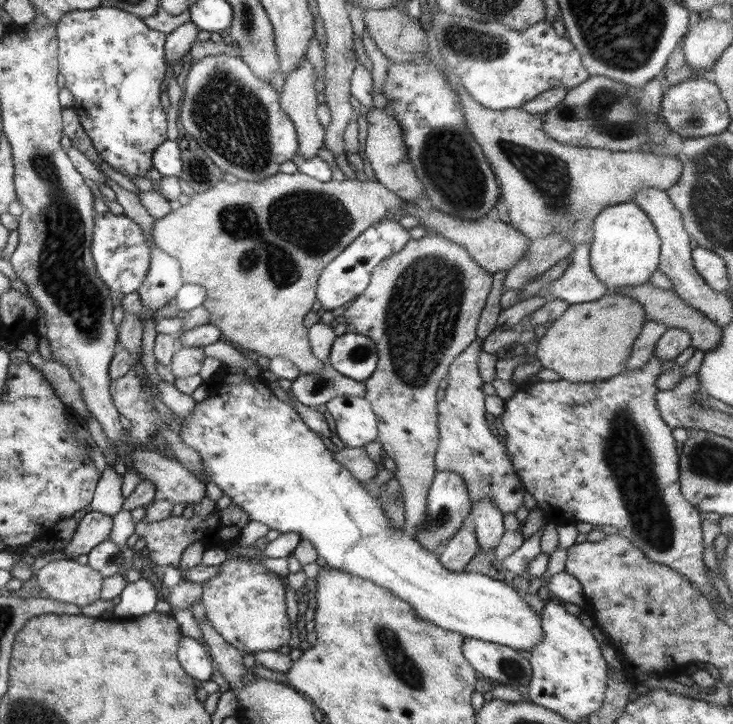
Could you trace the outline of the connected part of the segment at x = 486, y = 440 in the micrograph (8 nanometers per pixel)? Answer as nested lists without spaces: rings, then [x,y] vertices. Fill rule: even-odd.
[[[475,338],[461,354],[451,361],[448,366],[447,386],[444,389],[443,398],[436,404],[437,413],[437,436],[438,446],[434,454],[434,465],[436,471],[451,471],[461,475],[463,483],[467,488],[470,504],[478,500],[488,500],[501,512],[501,515],[511,513],[512,515],[522,505],[522,483],[519,482],[517,474],[511,464],[511,458],[505,450],[505,446],[500,443],[499,437],[490,433],[485,421],[485,411],[483,409],[483,380],[477,374],[477,355],[481,349],[483,340]]]

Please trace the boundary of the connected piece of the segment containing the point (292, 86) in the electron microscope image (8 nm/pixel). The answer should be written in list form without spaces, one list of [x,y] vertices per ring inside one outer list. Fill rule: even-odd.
[[[303,56],[300,66],[287,77],[283,78],[284,84],[279,92],[279,107],[281,111],[289,117],[293,127],[295,127],[298,153],[301,158],[313,158],[317,155],[317,151],[324,147],[324,128],[319,124],[316,117],[316,110],[319,104],[315,97],[315,89],[313,89],[312,65]]]

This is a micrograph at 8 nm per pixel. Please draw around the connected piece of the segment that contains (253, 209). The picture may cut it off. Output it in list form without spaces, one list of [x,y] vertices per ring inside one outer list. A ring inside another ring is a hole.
[[[281,172],[275,173],[269,178],[265,178],[261,181],[251,182],[238,180],[233,184],[227,184],[227,182],[217,182],[213,187],[209,187],[207,190],[201,193],[195,193],[189,197],[189,201],[185,205],[181,205],[177,210],[170,211],[163,218],[155,218],[153,220],[153,226],[151,226],[151,239],[155,243],[155,247],[159,247],[161,251],[170,257],[175,258],[179,264],[181,272],[182,283],[197,284],[201,286],[205,292],[205,299],[203,299],[202,307],[209,312],[209,324],[217,327],[220,330],[221,336],[225,336],[227,342],[238,344],[241,348],[247,348],[251,352],[255,352],[259,356],[265,356],[265,358],[275,358],[275,356],[281,356],[290,360],[298,369],[300,373],[315,373],[321,371],[325,367],[325,363],[319,362],[313,354],[311,354],[311,346],[308,342],[308,329],[303,326],[303,317],[311,310],[311,304],[316,299],[316,283],[319,279],[319,274],[327,263],[330,263],[333,258],[337,256],[361,231],[369,228],[373,223],[385,218],[386,212],[393,212],[393,214],[401,210],[405,215],[411,215],[422,222],[428,230],[433,230],[435,234],[441,235],[443,238],[450,240],[462,246],[469,256],[477,263],[477,266],[483,268],[488,273],[496,273],[505,271],[509,267],[512,267],[525,255],[527,247],[529,247],[529,240],[525,238],[521,232],[517,232],[515,228],[505,222],[501,222],[497,219],[489,219],[486,216],[483,218],[477,218],[473,222],[469,220],[459,220],[459,218],[453,218],[449,214],[443,214],[439,210],[422,210],[417,206],[412,207],[403,201],[398,196],[395,196],[393,192],[387,190],[377,180],[365,180],[359,181],[357,179],[343,179],[337,181],[331,179],[327,182],[319,182],[306,174],[299,172],[294,174],[285,174]]]

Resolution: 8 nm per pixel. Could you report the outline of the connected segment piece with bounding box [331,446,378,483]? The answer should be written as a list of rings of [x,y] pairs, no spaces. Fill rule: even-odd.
[[[343,447],[336,452],[331,450],[331,457],[342,467],[345,467],[359,483],[373,482],[378,473],[376,463],[371,461],[363,447]]]

